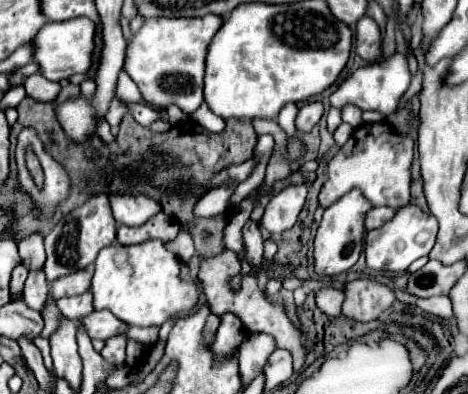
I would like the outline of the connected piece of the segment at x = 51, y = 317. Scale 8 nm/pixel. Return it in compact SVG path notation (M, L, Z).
M55 299L47 301L47 307L43 311L43 319L45 319L45 327L41 331L41 337L49 337L59 327L59 321L63 319L63 315L59 313L59 309L55 309Z

